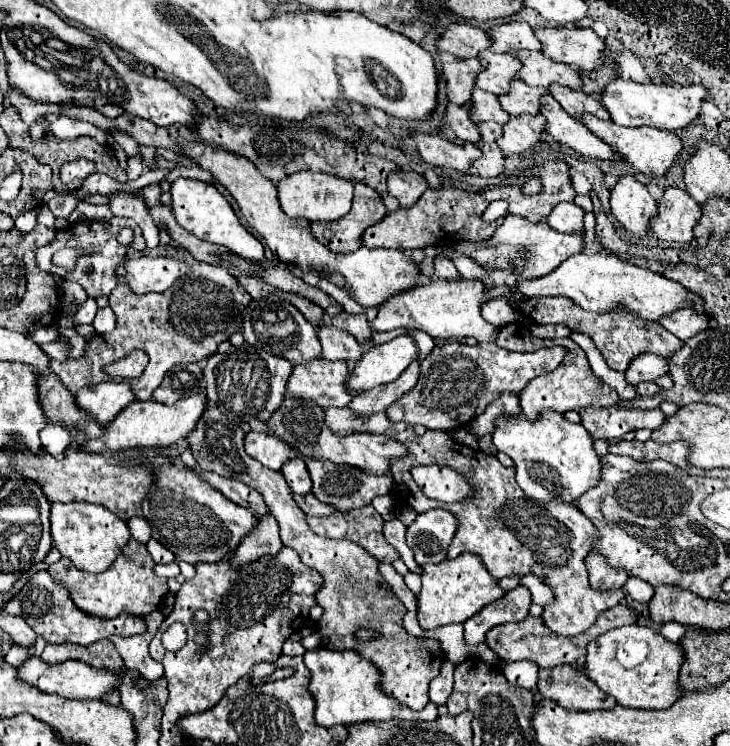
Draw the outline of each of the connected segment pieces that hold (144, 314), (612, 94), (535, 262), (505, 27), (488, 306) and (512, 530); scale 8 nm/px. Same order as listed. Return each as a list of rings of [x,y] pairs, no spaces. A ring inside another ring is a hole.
[[[180,245],[174,248],[171,252],[175,252],[178,259],[192,265],[192,273],[188,277],[178,279],[164,293],[146,293],[138,297],[136,293],[130,293],[124,281],[124,269],[122,267],[116,269],[118,285],[110,293],[110,299],[112,299],[110,307],[116,315],[116,328],[108,335],[100,335],[100,333],[92,335],[92,339],[86,341],[86,349],[82,357],[68,358],[66,377],[72,394],[102,381],[116,381],[114,377],[102,371],[102,365],[118,361],[133,350],[142,349],[148,353],[150,361],[146,371],[138,379],[130,379],[130,387],[134,391],[136,401],[148,401],[154,389],[162,383],[164,375],[174,365],[206,359],[216,351],[218,343],[226,341],[232,333],[242,331],[240,319],[246,305],[252,301],[252,297],[244,291],[244,287],[224,267],[200,263]]]
[[[614,77],[606,83],[604,91],[596,95],[598,101],[606,107],[610,113],[612,121],[616,125],[624,127],[656,127],[656,129],[666,129],[666,131],[678,131],[690,123],[696,121],[700,115],[700,101],[708,97],[708,91],[702,85],[656,85],[654,81],[650,83],[636,83],[632,79],[624,77]]]
[[[508,215],[488,243],[462,241],[454,245],[454,251],[476,259],[480,265],[492,265],[496,269],[512,269],[520,279],[534,279],[556,269],[564,259],[584,251],[584,233],[558,233],[548,223],[530,223],[522,217]]]
[[[510,21],[496,25],[488,31],[492,41],[490,49],[494,53],[514,53],[518,49],[540,51],[540,41],[536,39],[532,27],[526,21]]]
[[[494,299],[482,305],[482,317],[494,327],[502,327],[516,321],[516,309],[508,299]]]
[[[328,407],[326,423],[334,433],[340,435],[356,431],[380,433],[404,443],[408,455],[402,457],[402,461],[394,461],[394,467],[390,465],[394,483],[404,495],[406,503],[412,505],[418,513],[432,507],[442,507],[458,517],[458,531],[454,535],[454,543],[448,549],[448,557],[454,559],[460,553],[470,551],[482,559],[488,573],[496,579],[514,575],[536,575],[542,583],[546,583],[546,587],[554,591],[554,603],[544,605],[542,619],[546,627],[550,627],[556,635],[578,635],[586,631],[598,619],[600,613],[618,605],[626,597],[622,589],[592,591],[588,583],[588,573],[584,561],[580,559],[580,551],[590,551],[594,539],[598,539],[594,523],[572,503],[562,503],[560,499],[554,499],[546,505],[538,505],[538,501],[530,501],[530,497],[526,497],[522,489],[518,489],[518,483],[514,479],[514,467],[504,467],[494,455],[484,455],[482,451],[468,449],[458,441],[454,441],[452,453],[452,439],[446,433],[428,429],[424,435],[416,435],[412,425],[394,423],[386,417],[386,413],[374,413],[374,417],[354,417],[354,413],[350,413],[350,407]],[[432,463],[446,465],[456,473],[464,475],[474,489],[470,497],[458,503],[438,503],[428,499],[416,487],[410,475],[410,467]]]

